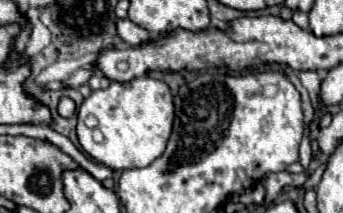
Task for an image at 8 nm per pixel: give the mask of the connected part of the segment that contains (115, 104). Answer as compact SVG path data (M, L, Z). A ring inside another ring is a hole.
M139 77L133 79L127 87L123 83L111 83L107 89L99 89L93 91L83 105L77 109L77 137L81 147L99 163L111 167L111 169L131 169L131 167L147 167L151 165L163 151L165 145L169 141L171 129L173 129L173 119L175 119L175 111L173 111L173 95L171 89L167 87L167 83L159 81L159 79L151 79L151 77ZM93 115L97 119L95 127L87 127L85 119Z

